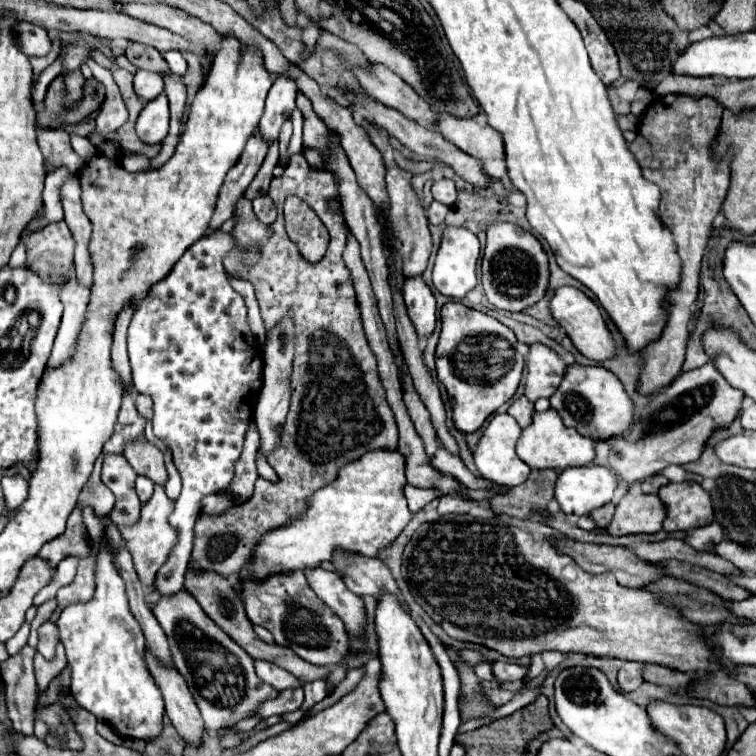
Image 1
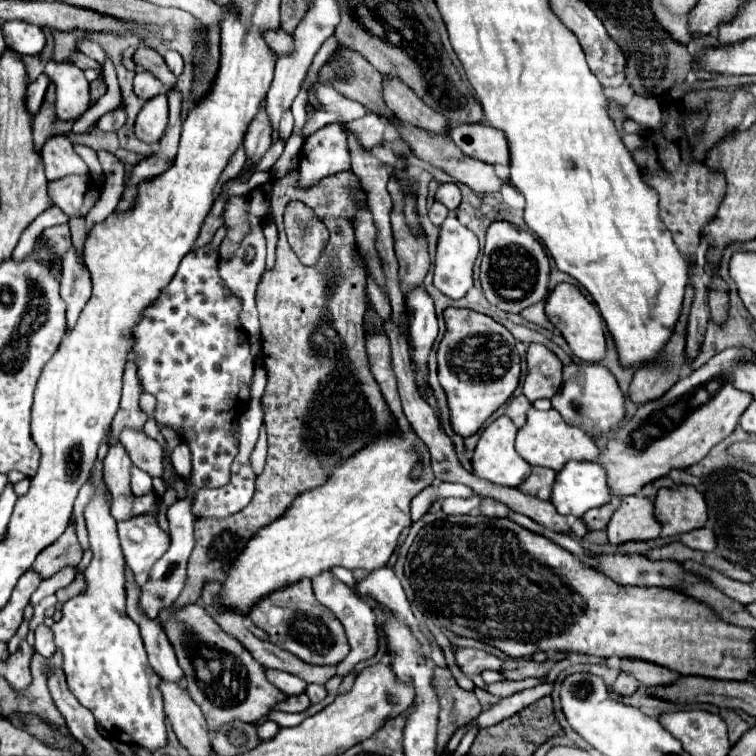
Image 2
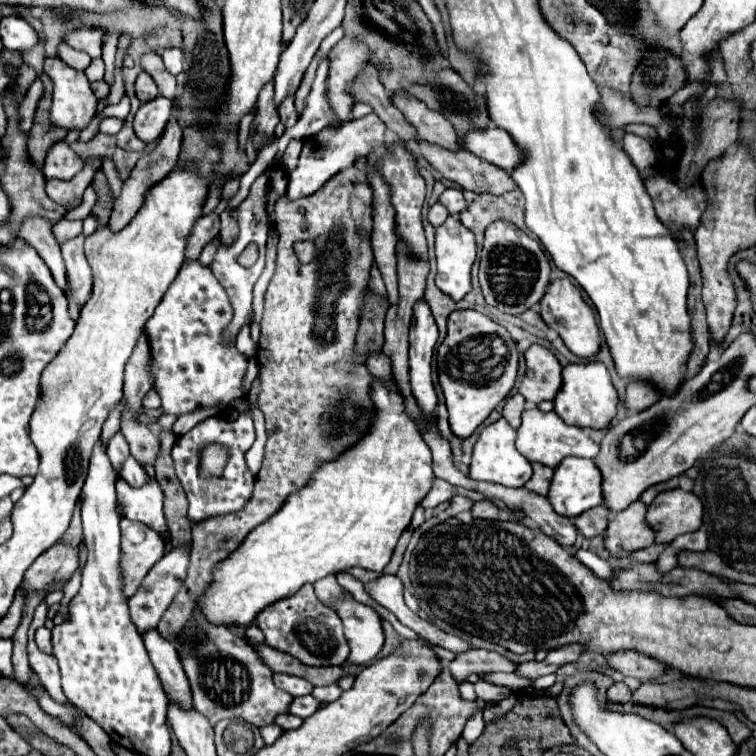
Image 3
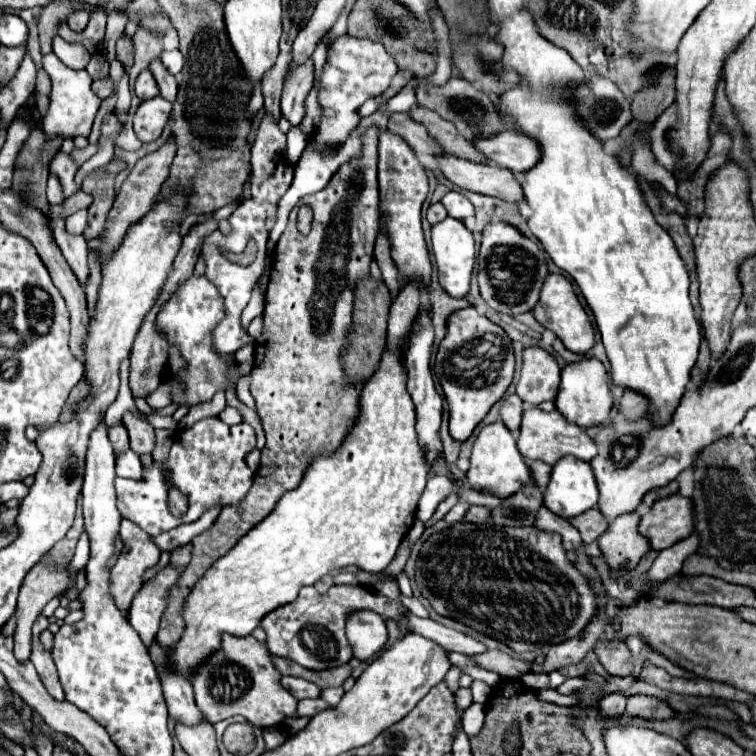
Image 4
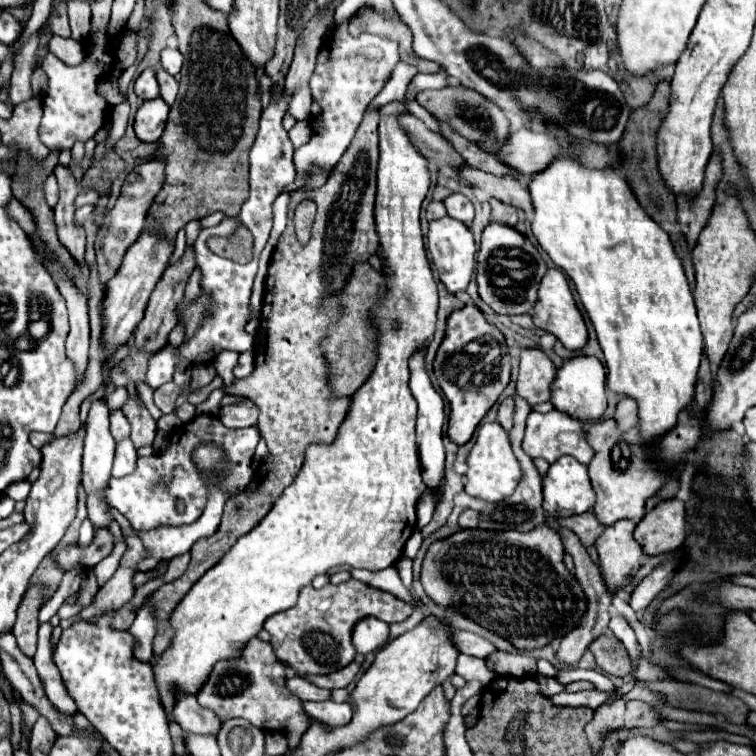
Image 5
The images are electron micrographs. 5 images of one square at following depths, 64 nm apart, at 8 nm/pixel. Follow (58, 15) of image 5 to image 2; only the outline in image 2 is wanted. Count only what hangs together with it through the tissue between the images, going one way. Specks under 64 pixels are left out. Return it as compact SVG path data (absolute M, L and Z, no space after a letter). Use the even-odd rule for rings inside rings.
M82 40L80 44L78 44L78 48L86 54L86 56L90 56L92 60L96 60L98 64L104 64L104 60L106 60L106 54L104 54L104 50L96 44L96 42L90 42L90 40Z

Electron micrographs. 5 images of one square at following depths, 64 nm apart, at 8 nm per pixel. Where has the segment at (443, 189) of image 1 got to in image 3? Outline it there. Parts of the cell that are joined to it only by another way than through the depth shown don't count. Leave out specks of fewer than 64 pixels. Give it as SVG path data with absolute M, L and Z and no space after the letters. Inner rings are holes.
M446 188L446 190L440 194L440 202L448 208L450 214L458 214L458 212L462 212L462 210L466 208L462 190L458 190L458 188Z

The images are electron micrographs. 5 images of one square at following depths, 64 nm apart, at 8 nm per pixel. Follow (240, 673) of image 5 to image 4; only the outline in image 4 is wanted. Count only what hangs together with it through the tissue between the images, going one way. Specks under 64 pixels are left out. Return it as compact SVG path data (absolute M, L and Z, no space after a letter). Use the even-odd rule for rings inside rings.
M222 634L222 646L190 674L196 706L210 724L232 716L244 716L258 728L280 726L284 718L296 716L298 700L280 686L280 678L282 676L274 668L266 644L252 636L238 638L232 634Z

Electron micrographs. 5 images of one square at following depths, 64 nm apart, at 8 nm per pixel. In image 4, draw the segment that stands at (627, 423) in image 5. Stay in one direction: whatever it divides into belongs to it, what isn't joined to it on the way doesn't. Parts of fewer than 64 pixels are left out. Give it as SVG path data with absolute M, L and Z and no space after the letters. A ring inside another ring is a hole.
M624 390L624 396L620 400L620 412L628 418L628 420L638 420L648 412L648 402L646 396L634 390Z

